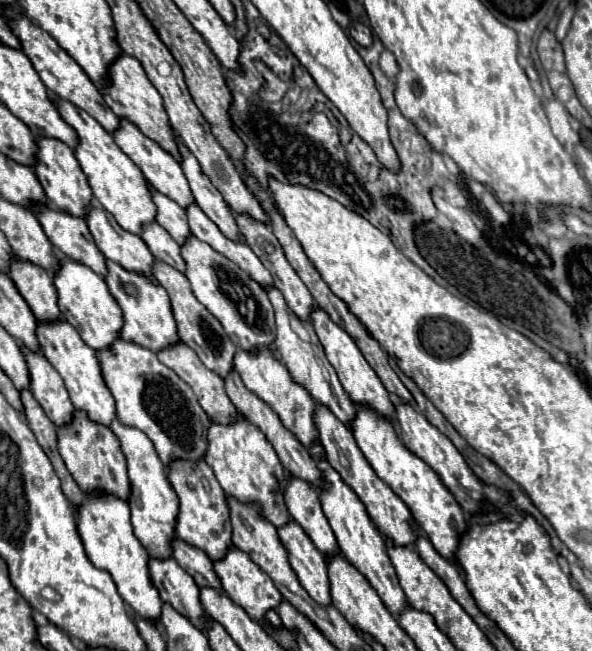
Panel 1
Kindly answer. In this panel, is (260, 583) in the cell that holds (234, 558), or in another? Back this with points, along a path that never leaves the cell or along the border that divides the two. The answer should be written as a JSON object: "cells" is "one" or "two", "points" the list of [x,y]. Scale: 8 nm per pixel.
{"cells":"one","points":[[249,575]]}

